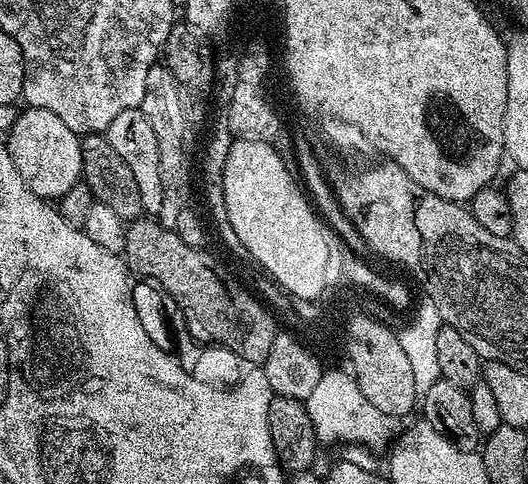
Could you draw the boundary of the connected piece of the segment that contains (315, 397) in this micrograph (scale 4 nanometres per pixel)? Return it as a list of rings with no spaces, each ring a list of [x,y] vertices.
[[[327,369],[323,372],[320,384],[316,384],[312,396],[304,400],[319,443],[351,442],[354,446],[367,446],[370,450],[385,451],[399,437],[399,419],[380,412],[380,408],[375,408],[366,399],[364,392],[360,392],[353,373],[343,370]]]

